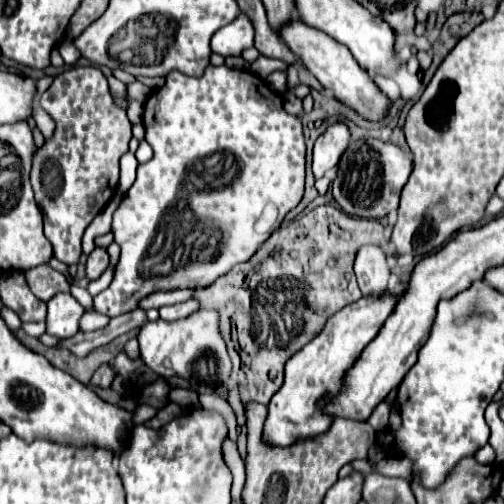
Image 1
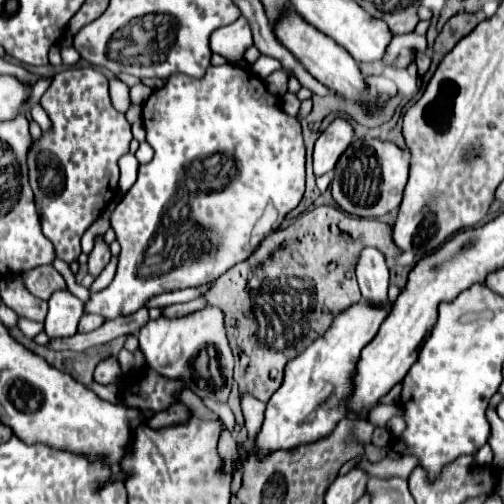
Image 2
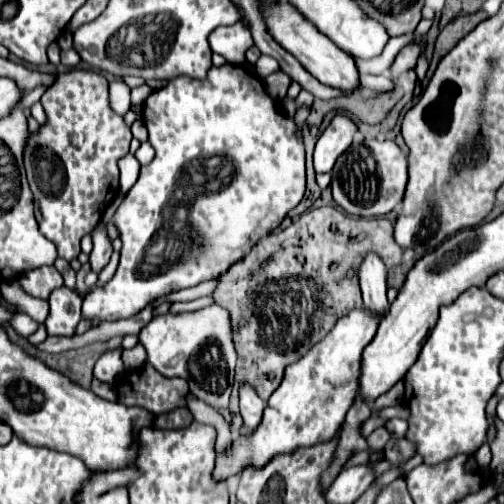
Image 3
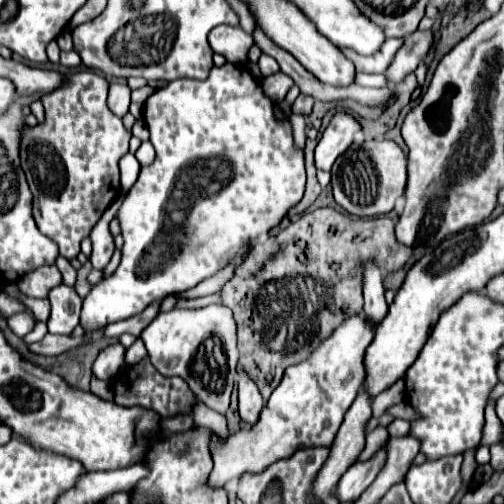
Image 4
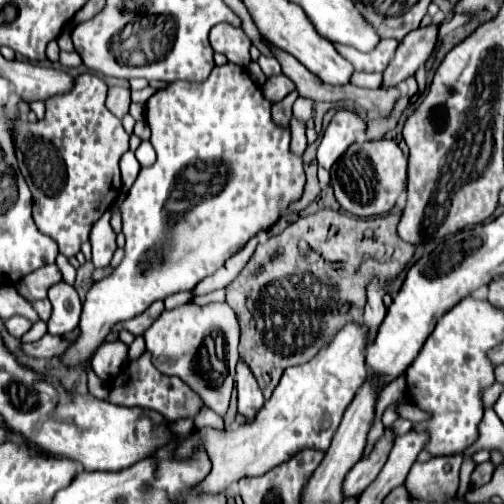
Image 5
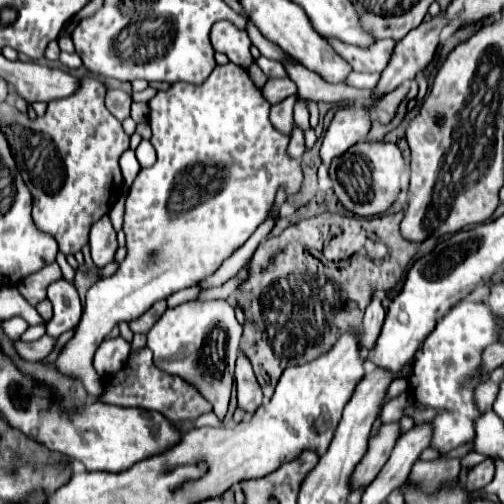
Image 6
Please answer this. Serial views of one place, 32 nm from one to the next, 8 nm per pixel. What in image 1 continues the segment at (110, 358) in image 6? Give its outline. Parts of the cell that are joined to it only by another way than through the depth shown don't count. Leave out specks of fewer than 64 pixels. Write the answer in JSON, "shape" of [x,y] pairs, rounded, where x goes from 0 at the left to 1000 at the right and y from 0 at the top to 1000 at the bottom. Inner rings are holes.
{"shape":[[[198,726],[194,730],[194,738],[183,746],[183,754],[179,754],[179,766],[183,770],[218,770],[218,762],[222,762],[222,754],[226,754],[226,738],[222,738],[222,730],[218,726]]]}

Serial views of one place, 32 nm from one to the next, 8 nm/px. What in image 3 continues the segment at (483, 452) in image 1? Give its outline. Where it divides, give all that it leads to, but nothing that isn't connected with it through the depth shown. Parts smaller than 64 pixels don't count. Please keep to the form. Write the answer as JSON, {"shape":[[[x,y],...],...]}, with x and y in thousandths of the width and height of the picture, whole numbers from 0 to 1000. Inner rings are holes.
{"shape":[[[968,879],[958,881],[940,901],[948,925],[966,927],[972,923],[976,901]]]}

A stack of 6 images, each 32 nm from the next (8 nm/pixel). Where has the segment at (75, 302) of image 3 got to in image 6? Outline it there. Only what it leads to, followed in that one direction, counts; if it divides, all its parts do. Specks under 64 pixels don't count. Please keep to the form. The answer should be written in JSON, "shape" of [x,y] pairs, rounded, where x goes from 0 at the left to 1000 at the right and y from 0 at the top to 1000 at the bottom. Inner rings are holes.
{"shape":[[[115,556],[115,560],[99,563],[95,595],[107,607],[107,627],[91,643],[95,663],[103,671],[115,671],[119,663],[147,655],[155,647],[159,623],[163,623],[163,603],[159,603],[147,563],[139,563],[131,556]]]}

